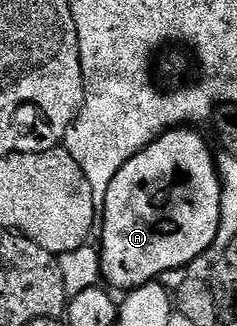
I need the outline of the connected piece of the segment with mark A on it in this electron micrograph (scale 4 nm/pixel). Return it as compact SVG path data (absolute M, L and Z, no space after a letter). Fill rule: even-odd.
M200 130L165 131L115 173L115 181L111 181L107 189L103 218L99 223L101 274L110 288L118 287L121 293L128 293L135 287L160 280L164 271L188 268L189 263L212 248L221 224L221 177L217 174L215 151L197 131Z

